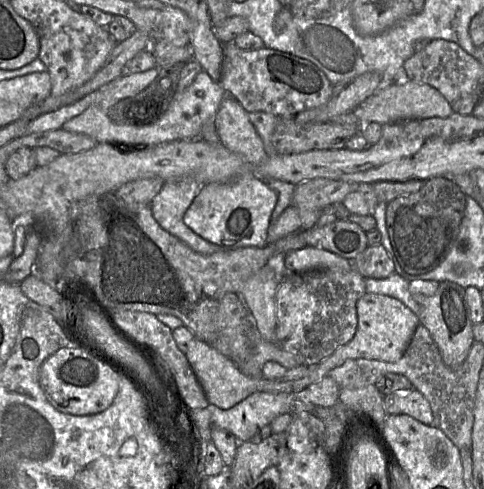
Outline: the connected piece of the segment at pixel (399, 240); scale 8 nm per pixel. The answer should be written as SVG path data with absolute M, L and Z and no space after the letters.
M447 176L424 180L417 192L400 196L386 205L390 242L404 271L411 275L425 274L443 262L455 242L465 207L466 194Z

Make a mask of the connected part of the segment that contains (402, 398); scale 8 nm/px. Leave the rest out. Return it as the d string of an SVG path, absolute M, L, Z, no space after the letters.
M417 389L399 390L383 397L388 414L405 414L419 422L434 426L434 418L428 400Z

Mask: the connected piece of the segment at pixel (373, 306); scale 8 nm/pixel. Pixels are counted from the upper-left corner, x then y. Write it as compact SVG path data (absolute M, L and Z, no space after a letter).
M366 292L356 303L357 330L347 344L338 347L335 352L317 366L313 366L312 374L322 378L330 370L341 366L348 359L372 359L385 362L396 362L405 353L413 334L420 324L418 315L396 298Z

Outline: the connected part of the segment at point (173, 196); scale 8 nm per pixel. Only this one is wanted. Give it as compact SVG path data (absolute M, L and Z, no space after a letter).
M192 177L163 182L160 191L149 205L153 217L163 229L200 254L209 255L224 249L232 249L208 242L184 223L184 214L197 196L200 187Z

